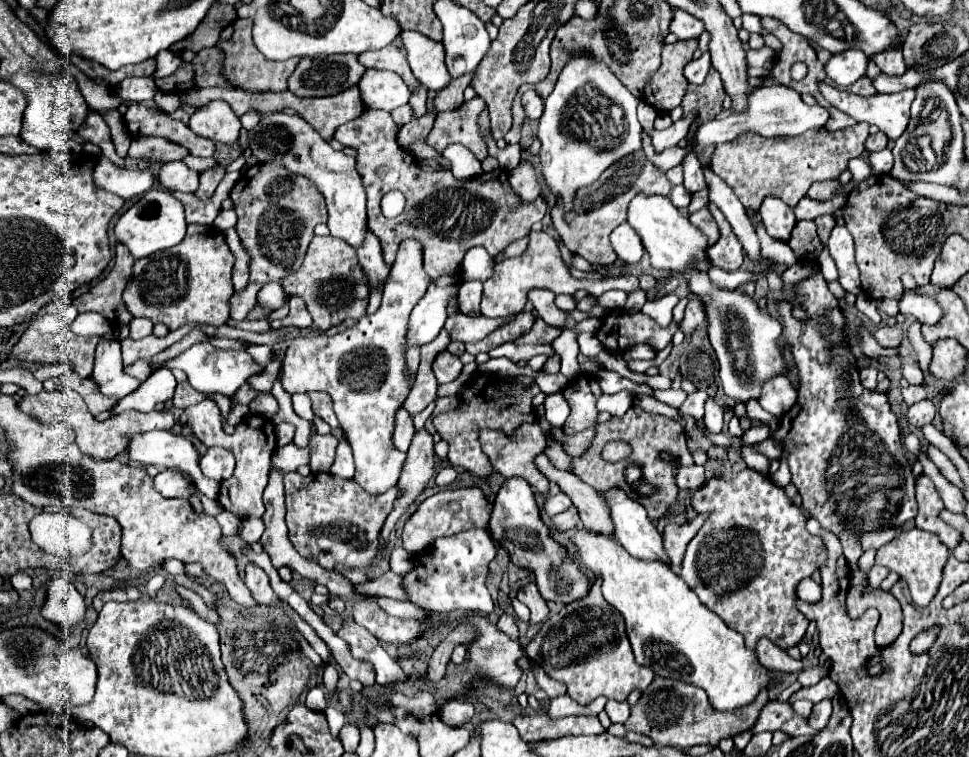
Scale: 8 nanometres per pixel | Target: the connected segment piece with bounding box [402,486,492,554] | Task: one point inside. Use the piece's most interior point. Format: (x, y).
(444, 514)

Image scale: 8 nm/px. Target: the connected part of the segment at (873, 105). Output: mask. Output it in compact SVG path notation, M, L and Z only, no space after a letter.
M818 82L818 90L820 94L838 110L846 112L848 116L852 116L858 122L868 122L878 126L888 138L896 140L900 138L900 134L906 130L908 118L910 118L910 104L916 98L914 90L904 90L904 92L896 92L896 94L874 94L874 96L858 96L858 94L850 94L846 90L840 90L836 86L830 86L826 82Z

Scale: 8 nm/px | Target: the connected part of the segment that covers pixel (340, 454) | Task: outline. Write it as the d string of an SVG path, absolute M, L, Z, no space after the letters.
M346 440L338 442L336 448L336 458L334 464L330 466L330 474L338 478L352 478L354 476L354 460L352 460L352 450Z

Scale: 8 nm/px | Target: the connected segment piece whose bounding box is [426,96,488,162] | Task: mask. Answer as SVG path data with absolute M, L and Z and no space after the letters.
M474 96L466 100L460 108L450 112L438 112L436 122L426 138L428 146L434 146L438 152L450 144L462 144L481 162L488 156L488 150L482 133L476 126L476 118L482 112L482 98Z

